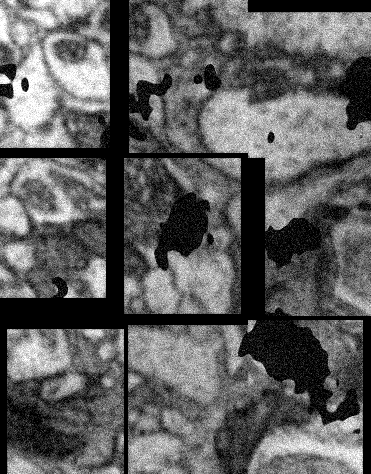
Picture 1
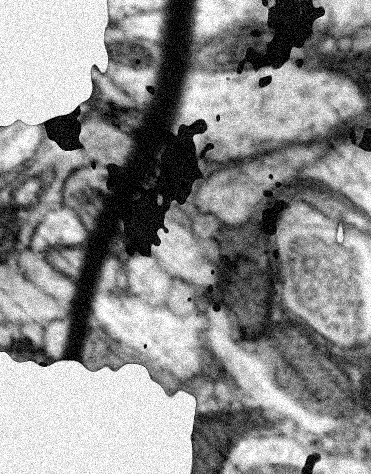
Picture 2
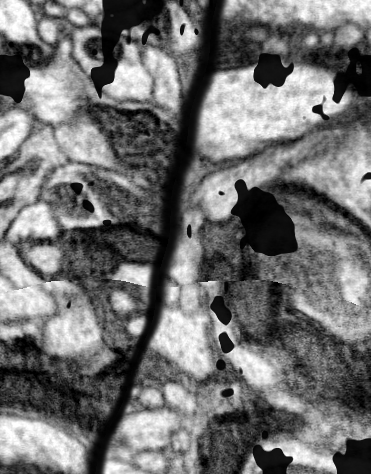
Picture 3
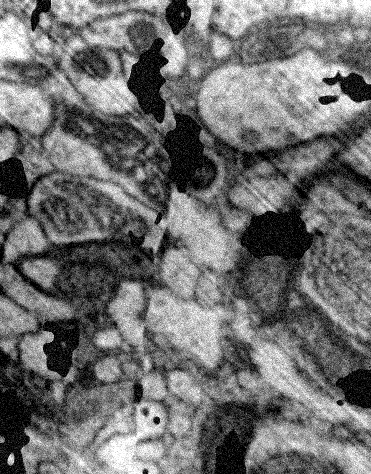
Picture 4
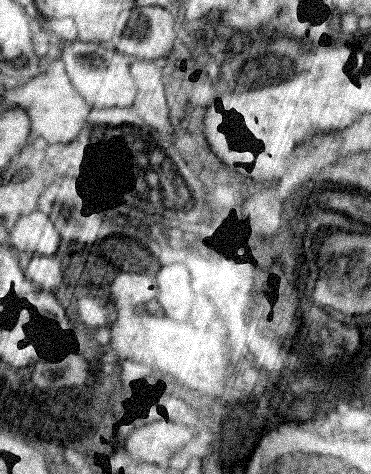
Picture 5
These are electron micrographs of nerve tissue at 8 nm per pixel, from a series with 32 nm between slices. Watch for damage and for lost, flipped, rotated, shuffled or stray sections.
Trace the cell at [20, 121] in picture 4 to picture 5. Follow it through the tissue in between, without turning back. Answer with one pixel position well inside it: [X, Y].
[57, 111]

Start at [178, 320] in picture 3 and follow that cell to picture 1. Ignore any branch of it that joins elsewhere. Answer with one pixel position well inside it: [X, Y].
[192, 368]

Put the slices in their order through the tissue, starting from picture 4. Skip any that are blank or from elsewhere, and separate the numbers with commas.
4, 2, 3, 1, 5

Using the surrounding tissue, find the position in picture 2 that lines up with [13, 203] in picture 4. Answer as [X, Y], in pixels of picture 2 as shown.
[42, 193]

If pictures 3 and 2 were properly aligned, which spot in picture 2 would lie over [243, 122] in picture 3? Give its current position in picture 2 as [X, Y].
[252, 121]

